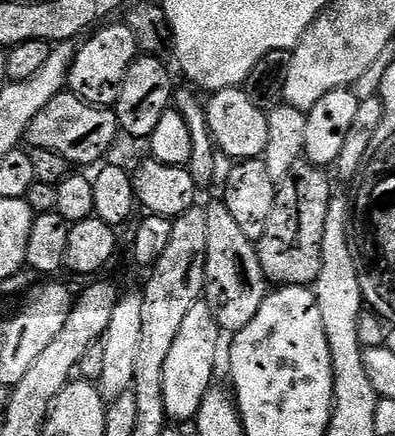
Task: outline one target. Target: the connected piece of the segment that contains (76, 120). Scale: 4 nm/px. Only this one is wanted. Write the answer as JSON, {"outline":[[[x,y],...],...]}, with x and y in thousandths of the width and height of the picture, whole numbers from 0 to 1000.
{"outline":[[[159,213],[132,222],[91,268],[81,268],[81,287],[71,287],[63,326],[84,342],[132,342],[132,351],[152,351],[180,378],[218,388],[225,374],[248,378],[278,346],[278,335],[304,319],[299,280],[286,252],[276,245],[241,245],[218,236],[185,213]]]}

